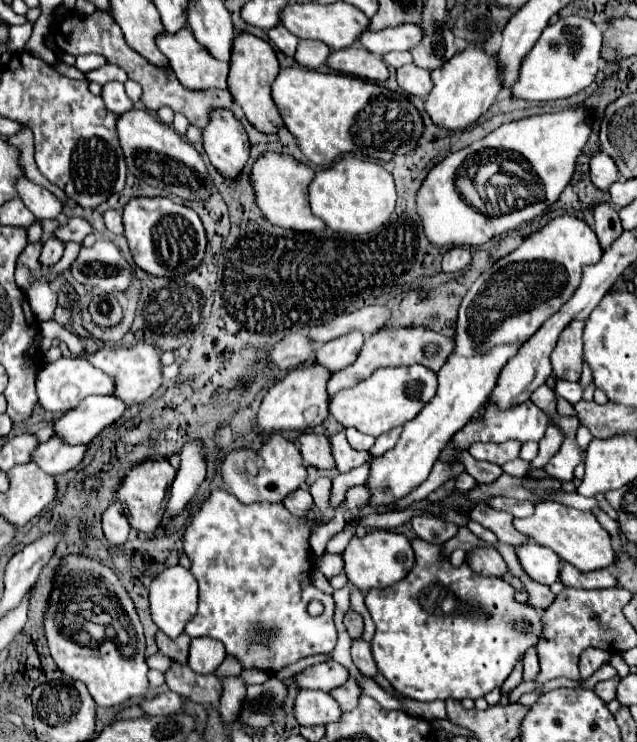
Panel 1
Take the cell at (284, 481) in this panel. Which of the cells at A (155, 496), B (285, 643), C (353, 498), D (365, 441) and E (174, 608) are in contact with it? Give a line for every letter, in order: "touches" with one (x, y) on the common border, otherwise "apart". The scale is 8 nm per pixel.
A: apart
B: touches (249, 503)
C: apart
D: apart
E: apart

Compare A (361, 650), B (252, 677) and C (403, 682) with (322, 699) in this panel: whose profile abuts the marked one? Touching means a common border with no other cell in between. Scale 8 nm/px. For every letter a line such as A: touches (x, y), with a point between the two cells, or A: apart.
A: apart
B: apart
C: apart

